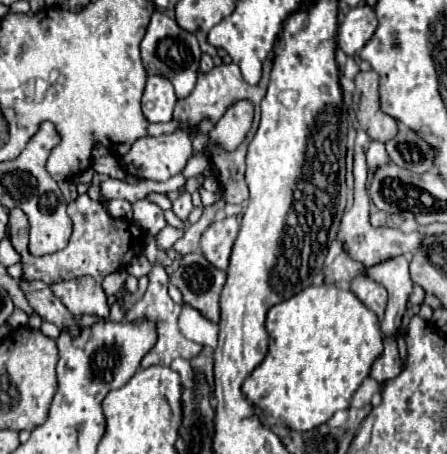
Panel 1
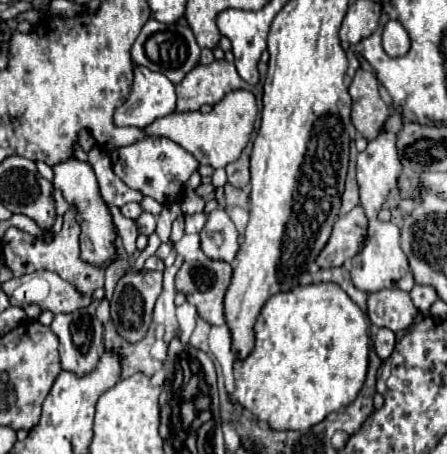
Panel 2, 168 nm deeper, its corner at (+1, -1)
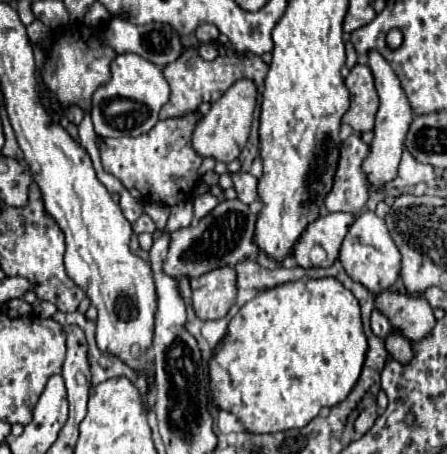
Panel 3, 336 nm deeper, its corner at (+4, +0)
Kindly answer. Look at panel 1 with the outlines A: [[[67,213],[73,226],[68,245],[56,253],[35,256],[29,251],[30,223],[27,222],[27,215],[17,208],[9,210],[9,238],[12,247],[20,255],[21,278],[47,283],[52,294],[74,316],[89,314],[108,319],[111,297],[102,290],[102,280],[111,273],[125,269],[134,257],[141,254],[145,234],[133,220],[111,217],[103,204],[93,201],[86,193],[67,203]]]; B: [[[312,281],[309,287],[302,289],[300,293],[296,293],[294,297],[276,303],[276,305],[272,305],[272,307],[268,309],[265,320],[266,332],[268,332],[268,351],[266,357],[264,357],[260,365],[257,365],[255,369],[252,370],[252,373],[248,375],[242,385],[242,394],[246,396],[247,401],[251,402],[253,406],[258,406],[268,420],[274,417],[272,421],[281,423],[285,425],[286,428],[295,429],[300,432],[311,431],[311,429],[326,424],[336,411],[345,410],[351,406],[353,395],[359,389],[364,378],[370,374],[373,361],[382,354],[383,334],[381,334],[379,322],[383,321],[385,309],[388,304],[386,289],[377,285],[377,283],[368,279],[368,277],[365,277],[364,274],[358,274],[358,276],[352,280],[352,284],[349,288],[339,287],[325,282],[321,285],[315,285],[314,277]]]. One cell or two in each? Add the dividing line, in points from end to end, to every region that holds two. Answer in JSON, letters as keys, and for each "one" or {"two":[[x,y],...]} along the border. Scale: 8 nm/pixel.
{"A":{"two":[[100,284],[91,276],[85,275],[67,280],[53,281],[49,285]]},"B":{"two":[[349,287],[365,304],[379,321]]}}

